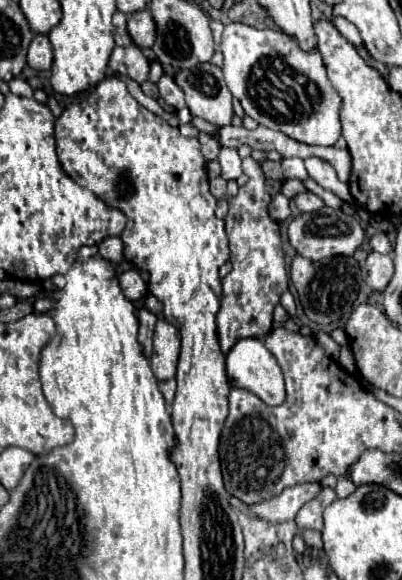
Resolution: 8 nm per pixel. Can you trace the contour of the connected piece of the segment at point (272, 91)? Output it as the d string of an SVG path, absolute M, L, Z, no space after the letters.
M244 23L226 25L220 49L224 53L226 85L242 103L246 115L306 145L334 145L338 141L340 95L326 77L320 51L306 53L282 31L256 29Z

